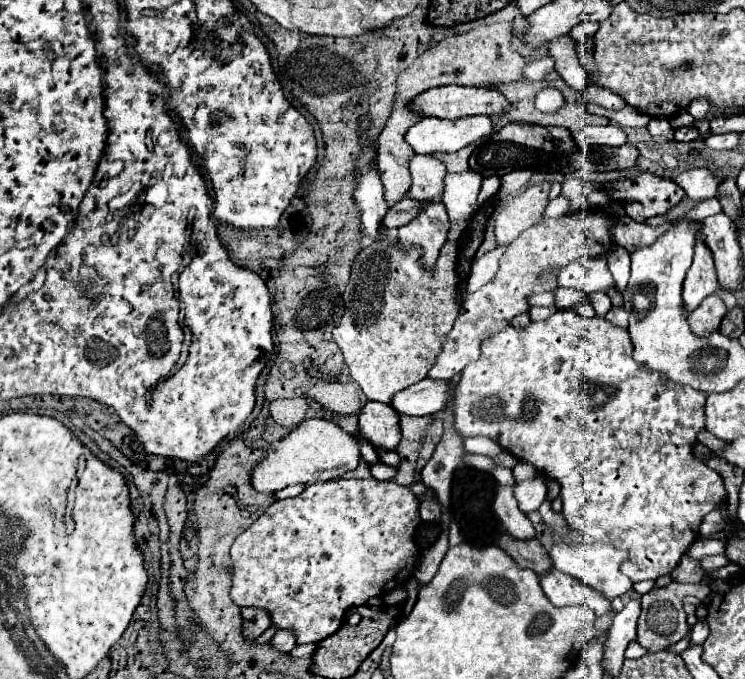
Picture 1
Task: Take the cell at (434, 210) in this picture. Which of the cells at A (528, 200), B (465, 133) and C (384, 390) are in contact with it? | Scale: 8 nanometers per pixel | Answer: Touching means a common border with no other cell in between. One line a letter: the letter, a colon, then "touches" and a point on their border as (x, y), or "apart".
A: apart
B: apart
C: touches (419, 255)

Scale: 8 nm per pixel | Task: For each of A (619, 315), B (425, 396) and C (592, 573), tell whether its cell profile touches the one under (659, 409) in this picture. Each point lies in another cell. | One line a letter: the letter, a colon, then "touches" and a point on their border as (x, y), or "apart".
A: touches (614, 323)
B: touches (454, 392)
C: touches (618, 549)

